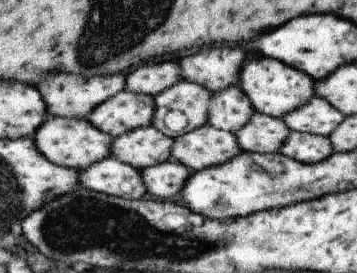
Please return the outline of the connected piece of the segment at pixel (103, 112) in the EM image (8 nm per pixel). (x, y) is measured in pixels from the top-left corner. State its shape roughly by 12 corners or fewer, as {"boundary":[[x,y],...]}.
{"boundary":[[123,89],[88,114],[114,139],[151,126],[154,97]]}

